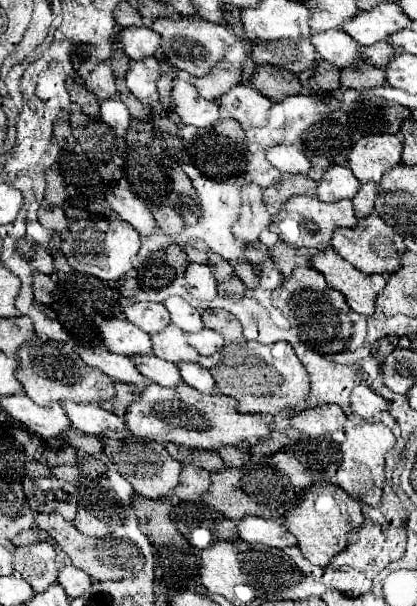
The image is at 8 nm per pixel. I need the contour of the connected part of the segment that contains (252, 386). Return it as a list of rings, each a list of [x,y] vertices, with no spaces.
[[[257,341],[227,343],[221,353],[213,355],[209,371],[217,383],[217,389],[239,401],[241,413],[277,415],[283,411],[293,411],[297,403],[307,401],[309,395],[307,371],[291,345],[285,341],[273,345],[263,345]]]

